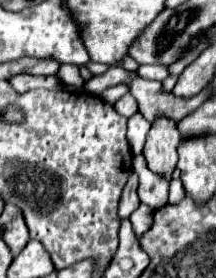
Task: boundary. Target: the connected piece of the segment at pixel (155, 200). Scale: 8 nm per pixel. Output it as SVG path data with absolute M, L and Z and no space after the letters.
M138 154L133 156L132 171L139 175L139 189L137 195L141 203L149 205L151 209L163 207L167 203L167 193L169 193L169 183L153 171L147 169L147 162L144 155Z

